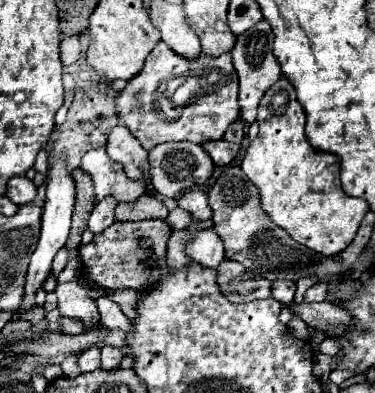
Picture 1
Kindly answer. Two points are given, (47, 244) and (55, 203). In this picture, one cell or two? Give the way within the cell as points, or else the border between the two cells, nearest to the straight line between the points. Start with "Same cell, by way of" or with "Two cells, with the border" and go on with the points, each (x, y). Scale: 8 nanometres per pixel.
Same cell, by way of (49, 225)

